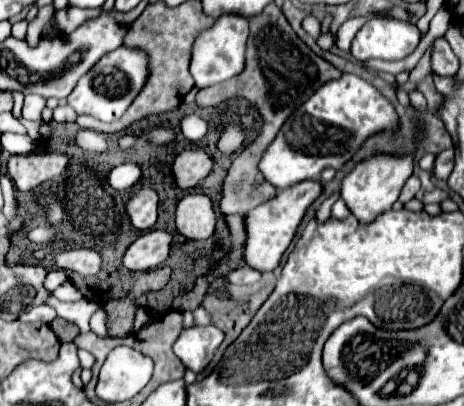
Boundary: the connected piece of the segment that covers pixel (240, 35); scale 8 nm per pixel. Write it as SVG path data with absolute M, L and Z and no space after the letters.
M221 16L213 28L203 32L199 40L195 40L193 48L193 60L191 60L191 74L195 78L195 86L199 90L221 84L245 68L245 50L247 50L247 38L249 38L249 22L241 16Z

